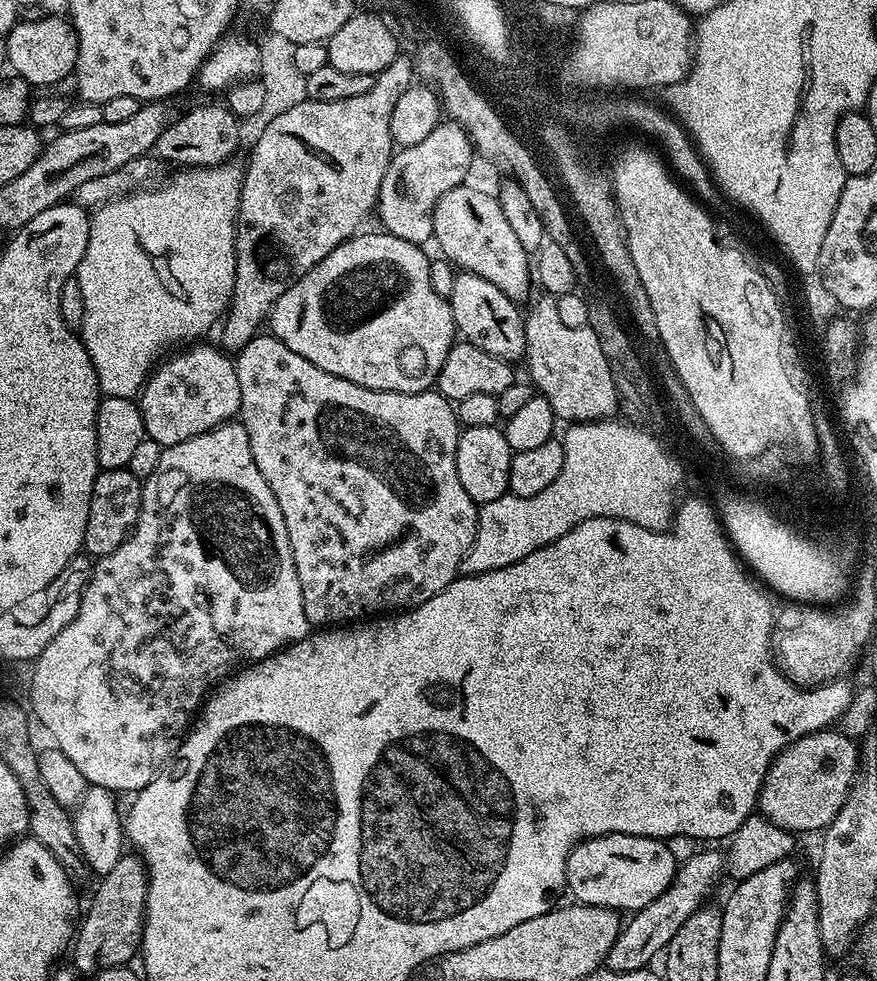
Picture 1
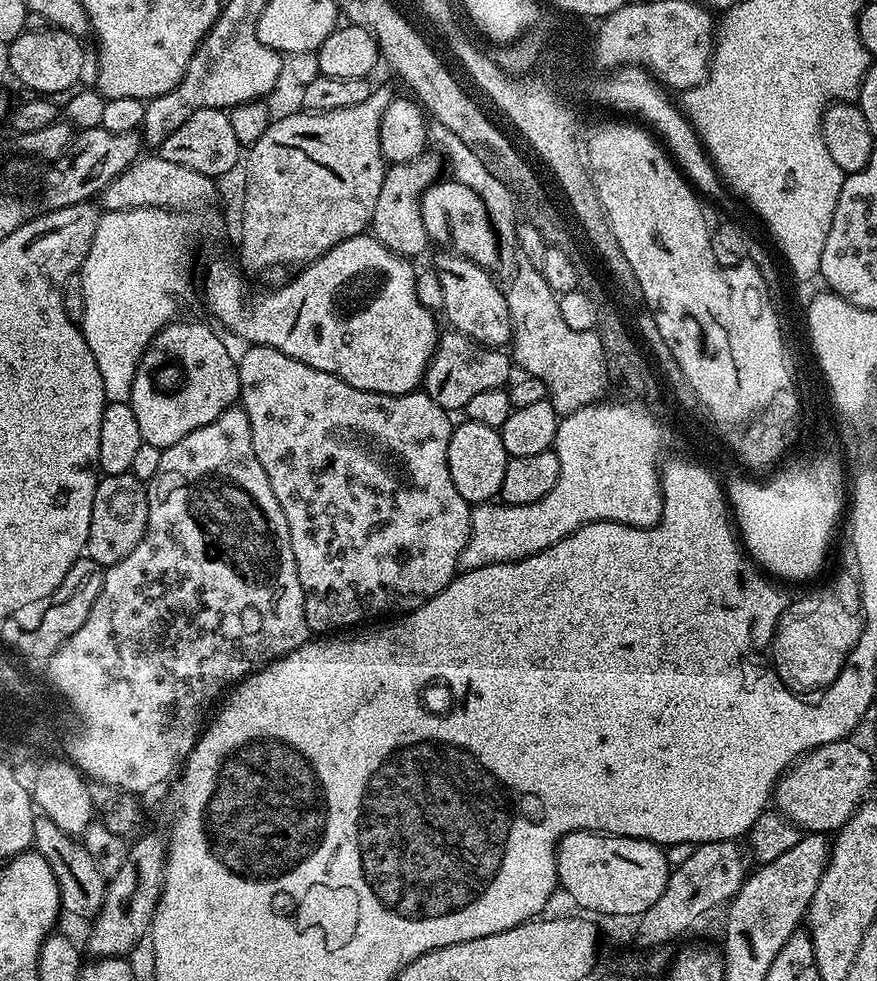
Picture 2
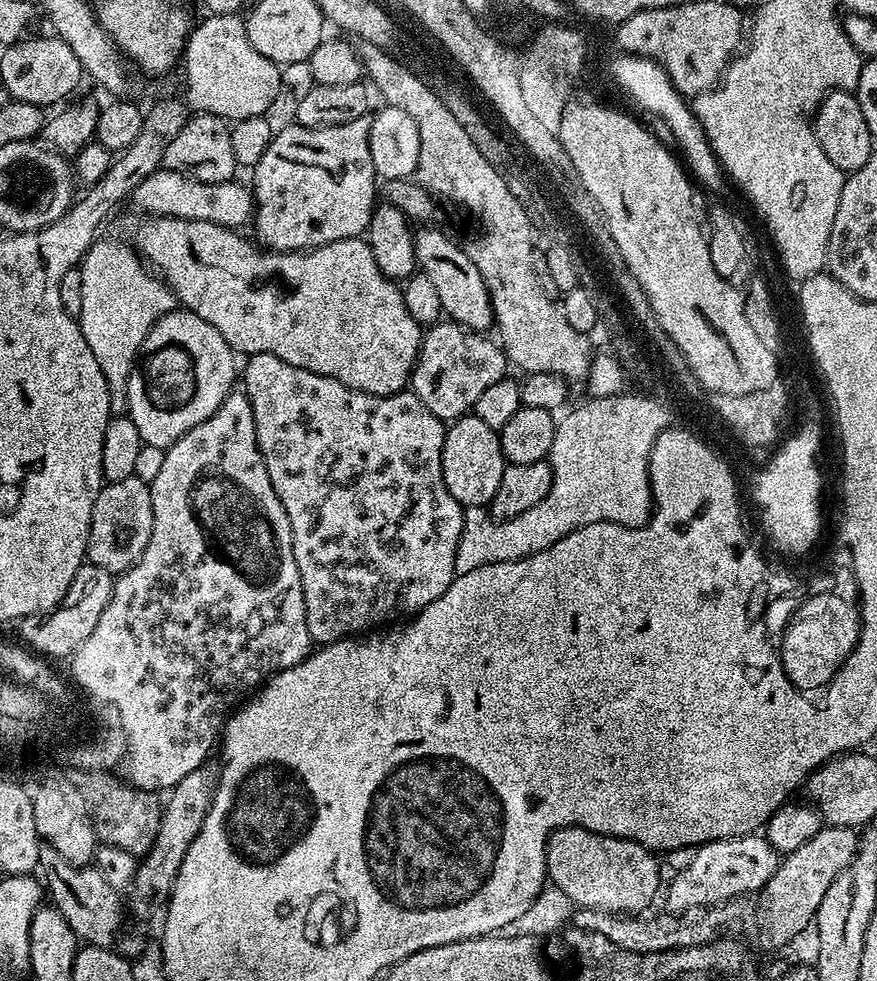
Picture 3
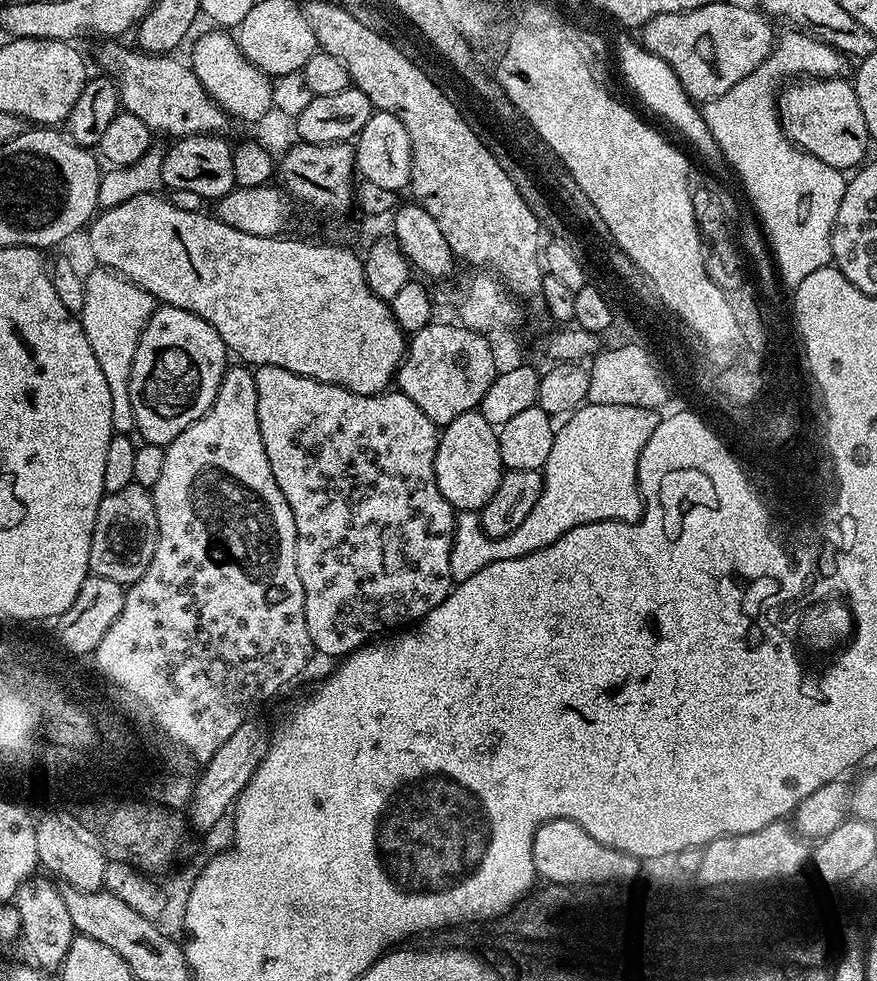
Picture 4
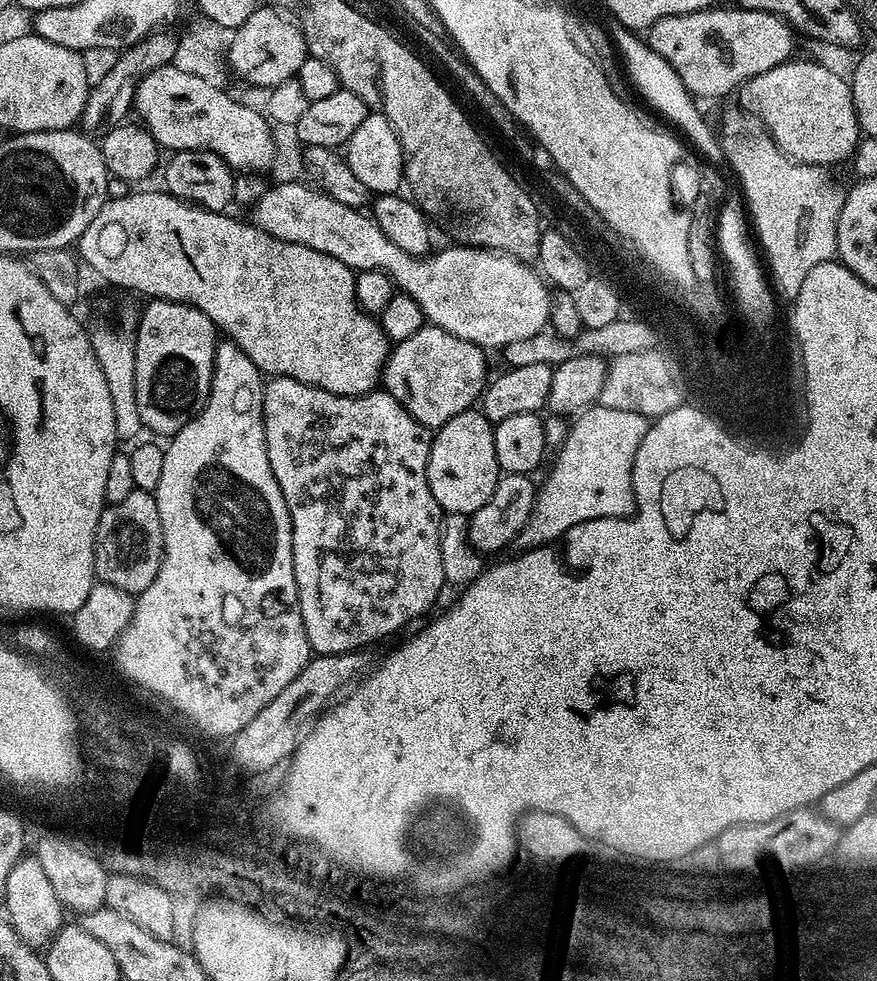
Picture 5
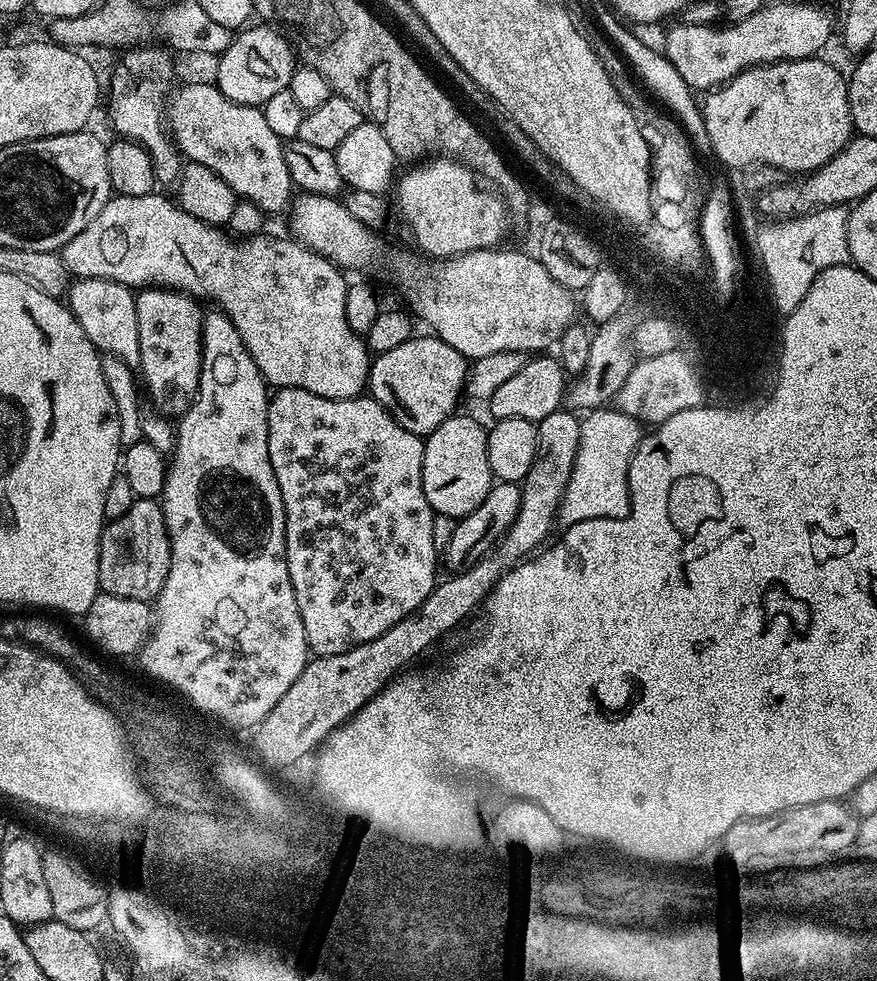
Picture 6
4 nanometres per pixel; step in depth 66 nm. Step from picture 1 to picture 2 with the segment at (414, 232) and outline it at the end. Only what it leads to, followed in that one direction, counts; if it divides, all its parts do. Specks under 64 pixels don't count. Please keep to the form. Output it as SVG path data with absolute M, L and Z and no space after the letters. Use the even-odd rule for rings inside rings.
M425 154L409 164L394 164L385 171L382 190L378 194L378 203L374 205L374 214L370 225L371 235L385 244L391 252L405 258L417 258L430 248L426 226L420 217L420 199L432 184L441 179L439 155Z

